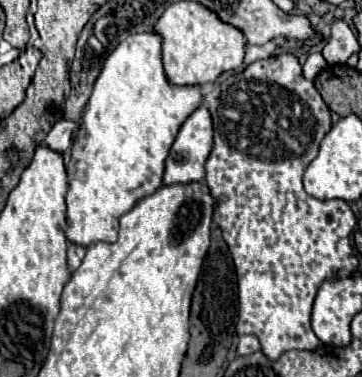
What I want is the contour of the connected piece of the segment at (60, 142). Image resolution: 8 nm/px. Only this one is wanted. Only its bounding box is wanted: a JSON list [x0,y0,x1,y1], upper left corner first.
[44,120,78,154]

